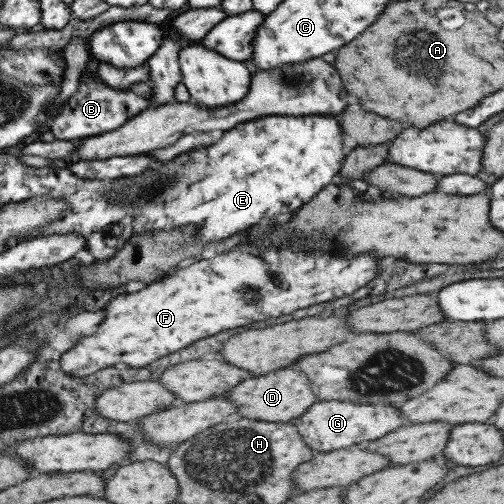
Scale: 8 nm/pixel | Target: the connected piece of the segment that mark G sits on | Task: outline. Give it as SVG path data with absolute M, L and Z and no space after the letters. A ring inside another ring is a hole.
M323 400L311 404L303 414L291 419L301 436L301 440L313 453L331 452L351 445L363 445L368 441L384 437L403 424L397 412L399 406L373 406L373 404L353 404L345 400Z

